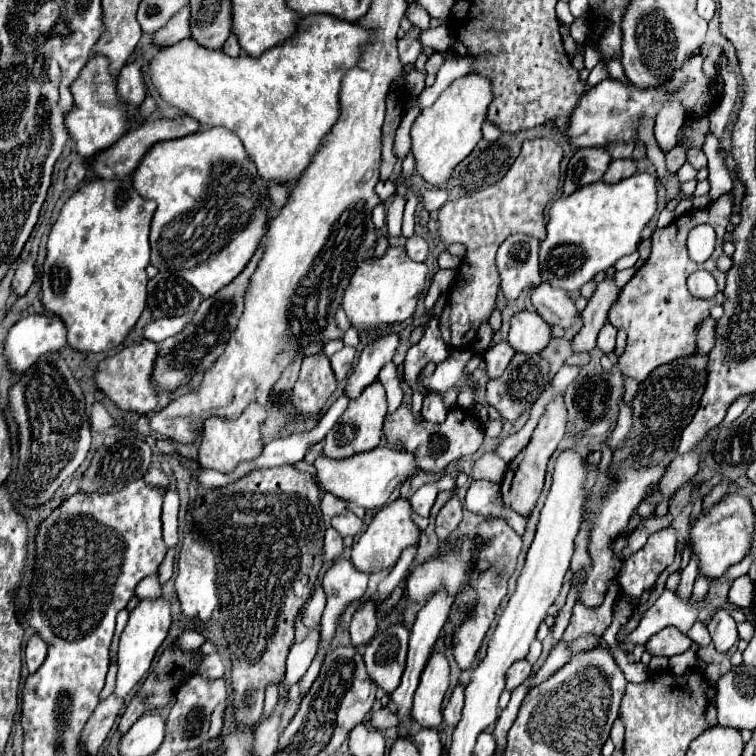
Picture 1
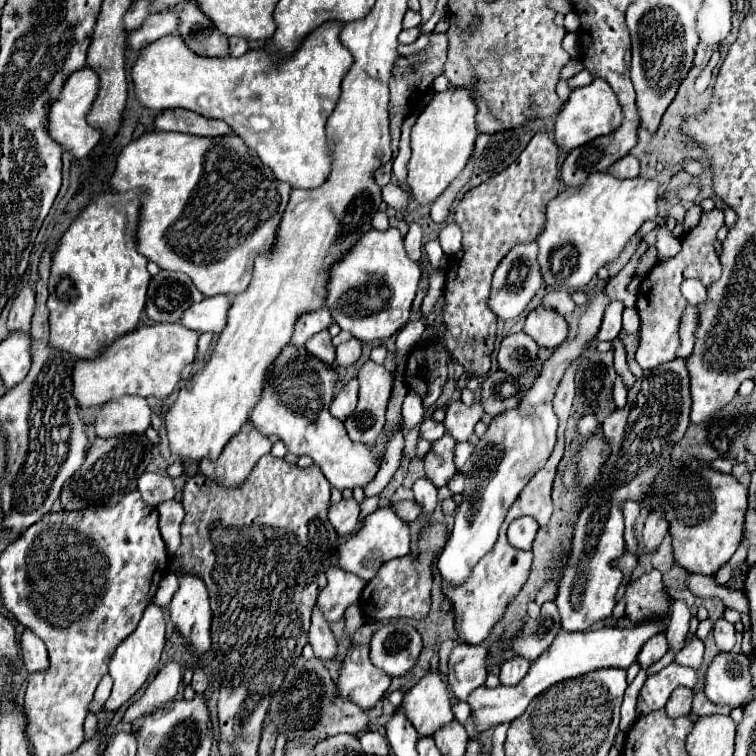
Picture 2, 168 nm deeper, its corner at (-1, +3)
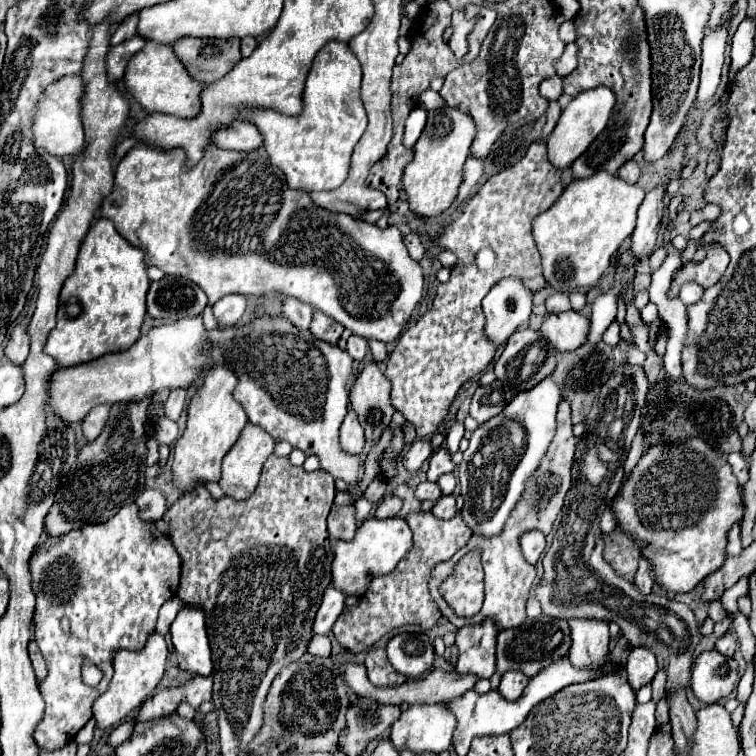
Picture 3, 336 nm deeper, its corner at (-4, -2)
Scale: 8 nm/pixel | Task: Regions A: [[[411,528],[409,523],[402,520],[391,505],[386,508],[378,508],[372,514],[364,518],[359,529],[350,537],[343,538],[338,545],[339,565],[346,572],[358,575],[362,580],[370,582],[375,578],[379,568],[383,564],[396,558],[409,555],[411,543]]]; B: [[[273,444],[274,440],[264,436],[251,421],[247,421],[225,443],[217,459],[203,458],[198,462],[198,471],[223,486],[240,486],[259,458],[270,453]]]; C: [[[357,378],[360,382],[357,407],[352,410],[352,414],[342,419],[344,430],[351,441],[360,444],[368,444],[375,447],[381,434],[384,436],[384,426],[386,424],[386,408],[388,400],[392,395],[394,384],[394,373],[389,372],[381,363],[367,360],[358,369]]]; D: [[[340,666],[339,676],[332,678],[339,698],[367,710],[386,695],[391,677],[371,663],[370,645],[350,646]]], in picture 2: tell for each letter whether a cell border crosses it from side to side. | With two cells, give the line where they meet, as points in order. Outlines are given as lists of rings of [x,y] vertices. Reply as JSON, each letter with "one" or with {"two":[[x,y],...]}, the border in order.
{"A":"one","B":"one","C":"one","D":"one"}

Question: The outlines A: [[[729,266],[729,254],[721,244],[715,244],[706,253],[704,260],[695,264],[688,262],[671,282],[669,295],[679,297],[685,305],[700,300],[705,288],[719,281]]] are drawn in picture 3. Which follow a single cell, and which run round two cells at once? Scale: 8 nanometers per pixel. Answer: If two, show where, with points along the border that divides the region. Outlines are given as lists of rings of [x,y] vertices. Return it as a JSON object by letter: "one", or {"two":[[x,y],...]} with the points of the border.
{"A":{"two":[[704,288],[697,282],[688,280],[679,287],[679,296]]}}

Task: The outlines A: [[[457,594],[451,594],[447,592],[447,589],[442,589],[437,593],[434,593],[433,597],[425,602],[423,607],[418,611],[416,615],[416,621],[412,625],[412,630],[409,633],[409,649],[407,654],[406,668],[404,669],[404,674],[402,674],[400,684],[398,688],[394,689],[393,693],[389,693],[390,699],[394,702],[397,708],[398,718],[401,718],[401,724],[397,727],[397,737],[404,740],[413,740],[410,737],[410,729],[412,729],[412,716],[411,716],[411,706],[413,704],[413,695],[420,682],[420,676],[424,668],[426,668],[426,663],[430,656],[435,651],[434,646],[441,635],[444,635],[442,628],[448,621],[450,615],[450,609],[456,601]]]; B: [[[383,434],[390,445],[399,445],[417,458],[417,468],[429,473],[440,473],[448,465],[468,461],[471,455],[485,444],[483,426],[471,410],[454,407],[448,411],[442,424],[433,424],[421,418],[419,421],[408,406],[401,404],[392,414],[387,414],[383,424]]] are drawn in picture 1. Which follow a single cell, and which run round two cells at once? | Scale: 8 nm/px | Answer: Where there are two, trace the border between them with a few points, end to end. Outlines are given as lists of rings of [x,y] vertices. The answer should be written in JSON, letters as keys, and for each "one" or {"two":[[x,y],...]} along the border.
{"A":"one","B":"one"}

